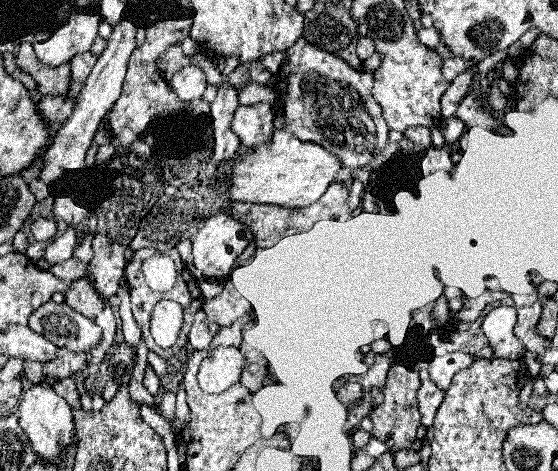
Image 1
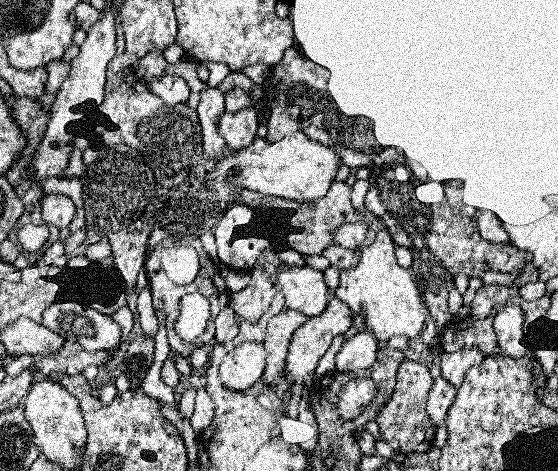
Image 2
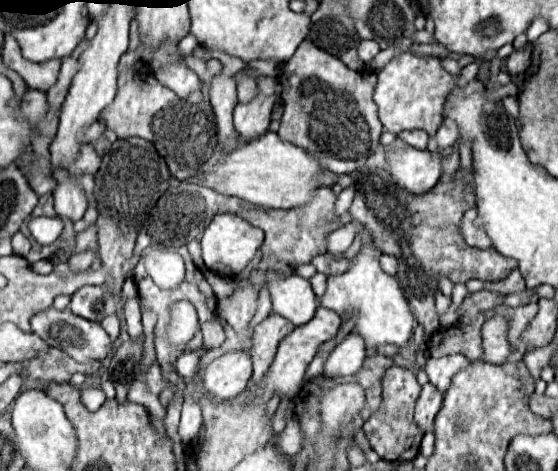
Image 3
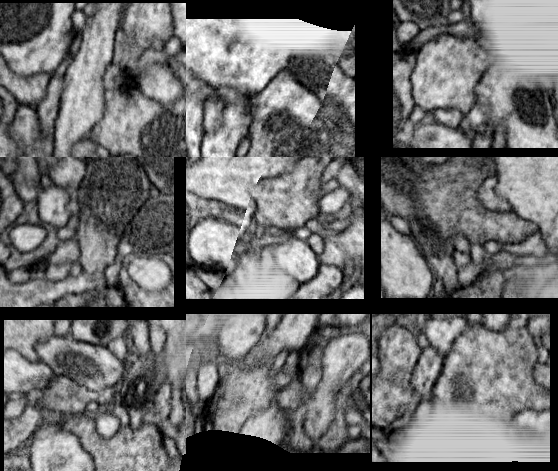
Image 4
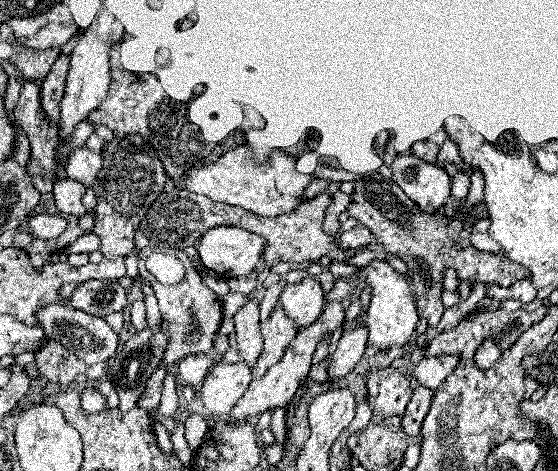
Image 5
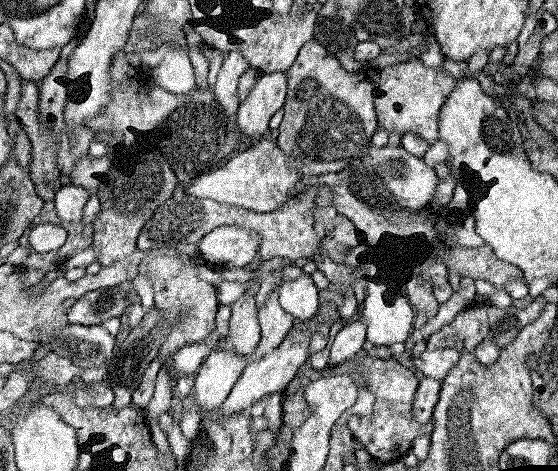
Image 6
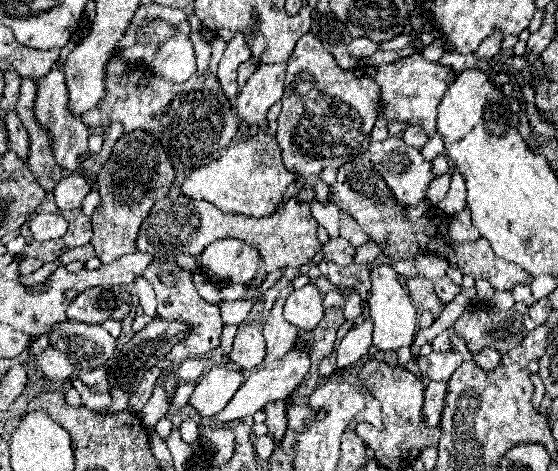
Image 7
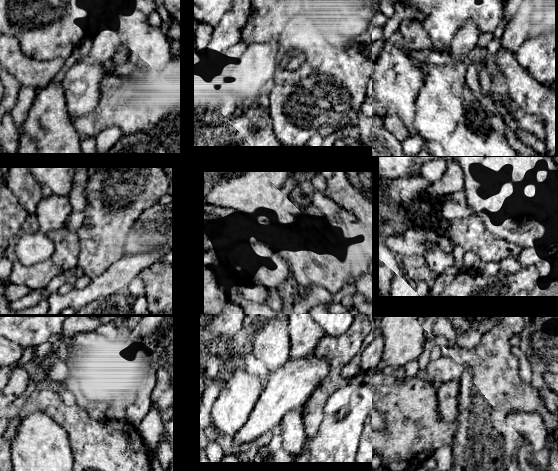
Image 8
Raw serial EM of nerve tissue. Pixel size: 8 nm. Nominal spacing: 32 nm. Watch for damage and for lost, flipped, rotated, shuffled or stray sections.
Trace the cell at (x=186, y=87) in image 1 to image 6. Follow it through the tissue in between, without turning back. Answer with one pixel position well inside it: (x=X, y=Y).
(x=177, y=75)

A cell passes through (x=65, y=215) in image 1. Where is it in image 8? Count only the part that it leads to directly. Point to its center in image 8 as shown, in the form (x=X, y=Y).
(x=52, y=213)

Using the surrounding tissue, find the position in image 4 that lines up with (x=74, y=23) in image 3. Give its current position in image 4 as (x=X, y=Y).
(x=59, y=37)

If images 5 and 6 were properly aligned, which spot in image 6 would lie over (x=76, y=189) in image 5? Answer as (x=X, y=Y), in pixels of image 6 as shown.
(x=79, y=196)

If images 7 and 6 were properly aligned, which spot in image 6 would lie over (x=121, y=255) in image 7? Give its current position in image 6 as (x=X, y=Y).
(x=120, y=255)

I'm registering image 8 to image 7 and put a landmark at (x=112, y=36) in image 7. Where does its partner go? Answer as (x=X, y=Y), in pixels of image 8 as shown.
(x=112, y=50)

